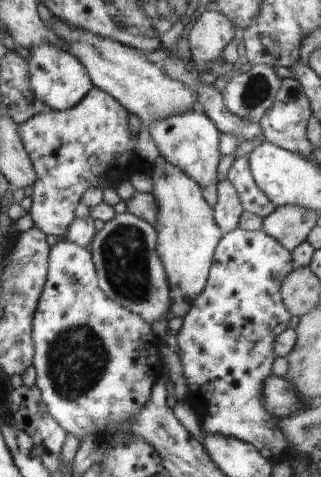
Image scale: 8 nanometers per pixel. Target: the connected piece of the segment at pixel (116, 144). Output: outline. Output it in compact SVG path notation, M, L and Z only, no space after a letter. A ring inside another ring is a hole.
M95 86L79 101L79 105L67 111L51 110L47 113L35 114L18 126L25 153L29 155L37 175L30 196L32 206L27 213L31 215L35 223L34 227L39 228L46 236L55 235L58 239L64 239L69 225L76 217L71 213L75 211L83 193L91 187L102 190L108 187L115 188L119 181L129 180L136 171L138 162L143 160L135 151L137 134L135 135L129 127L129 112L109 93Z

